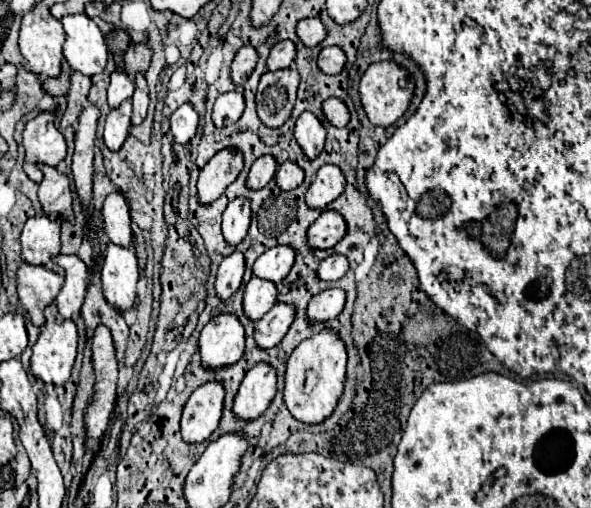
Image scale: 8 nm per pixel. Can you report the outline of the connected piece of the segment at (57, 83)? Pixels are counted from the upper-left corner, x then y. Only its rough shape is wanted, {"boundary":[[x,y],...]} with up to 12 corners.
{"boundary":[[62,61],[62,73],[44,81],[48,95],[68,95],[70,65]]}

